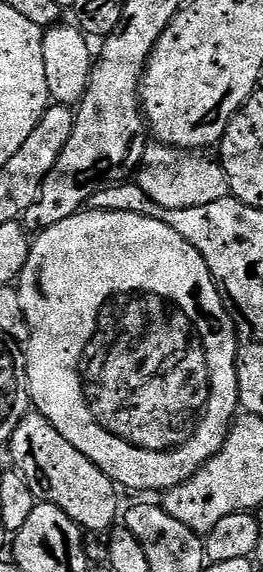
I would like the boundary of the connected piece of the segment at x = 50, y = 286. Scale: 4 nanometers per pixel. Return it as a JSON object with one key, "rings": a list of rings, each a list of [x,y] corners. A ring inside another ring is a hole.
{"rings":[[[83,210],[74,216],[64,218],[64,222],[56,222],[56,226],[45,228],[44,231],[33,237],[28,262],[17,278],[16,287],[20,294],[20,306],[24,306],[24,318],[30,327],[30,338],[24,344],[24,355],[31,405],[41,416],[48,418],[48,422],[52,422],[52,426],[56,426],[56,430],[60,430],[60,434],[64,434],[64,438],[68,438],[68,442],[72,442],[72,446],[76,446],[76,450],[80,450],[80,454],[84,454],[84,458],[96,462],[96,466],[100,466],[100,470],[104,470],[104,474],[108,474],[108,478],[112,478],[119,489],[131,488],[134,492],[165,494],[170,488],[188,482],[188,478],[195,476],[221,450],[240,408],[238,399],[238,333],[234,330],[234,320],[230,316],[230,311],[226,309],[226,303],[222,301],[222,296],[218,293],[218,287],[204,262],[204,258],[200,258],[198,251],[188,242],[184,242],[184,238],[180,238],[180,234],[176,234],[176,230],[172,230],[172,226],[164,226],[164,222],[156,222],[156,218],[144,218],[140,214]]]}

